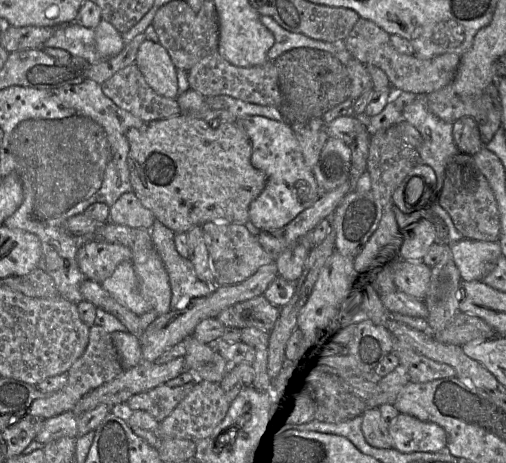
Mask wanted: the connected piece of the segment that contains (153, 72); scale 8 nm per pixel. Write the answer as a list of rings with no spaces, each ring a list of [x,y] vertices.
[[[145,40],[139,47],[135,65],[156,93],[168,98],[179,96],[177,67],[160,43]]]

